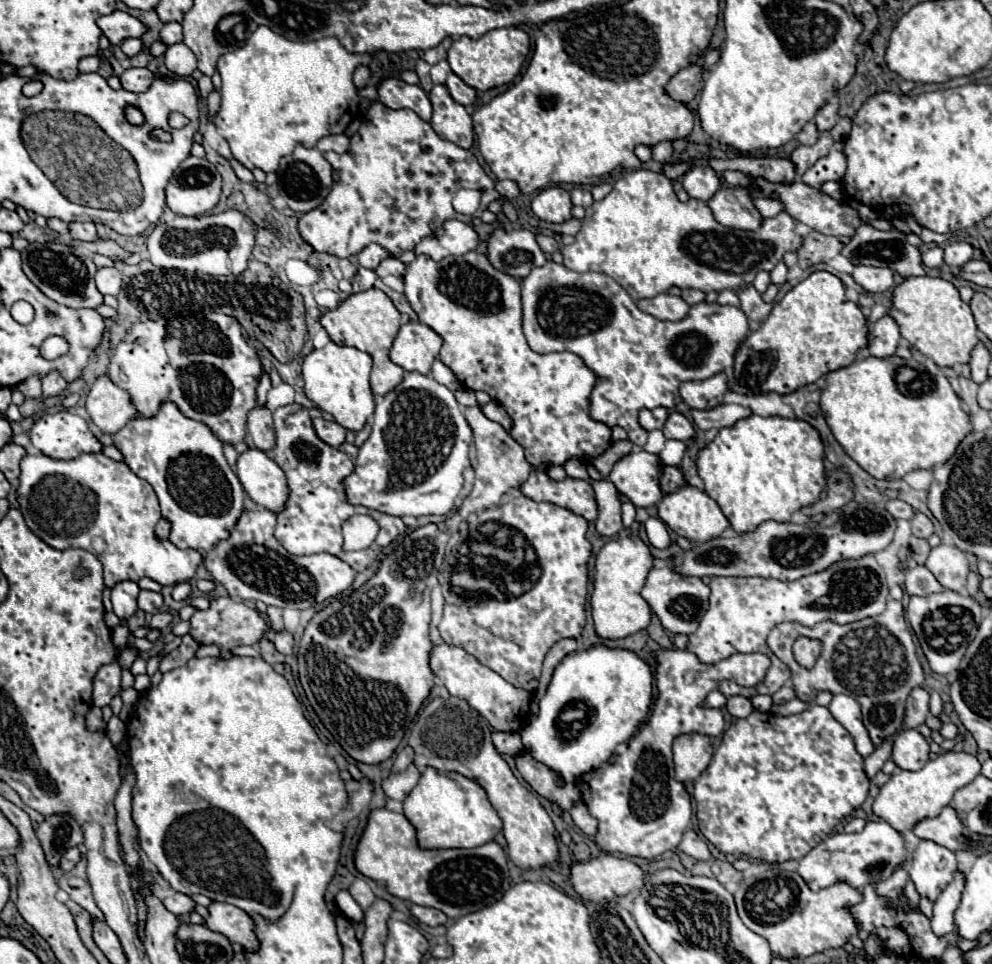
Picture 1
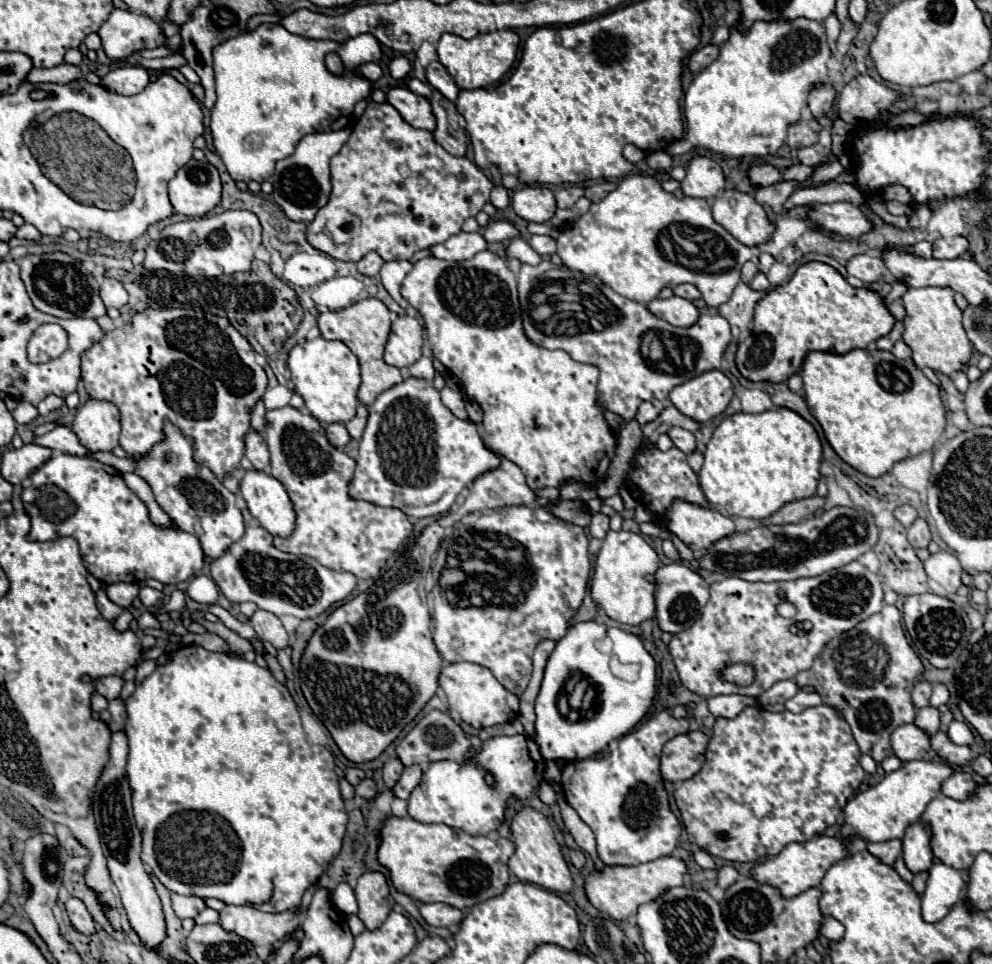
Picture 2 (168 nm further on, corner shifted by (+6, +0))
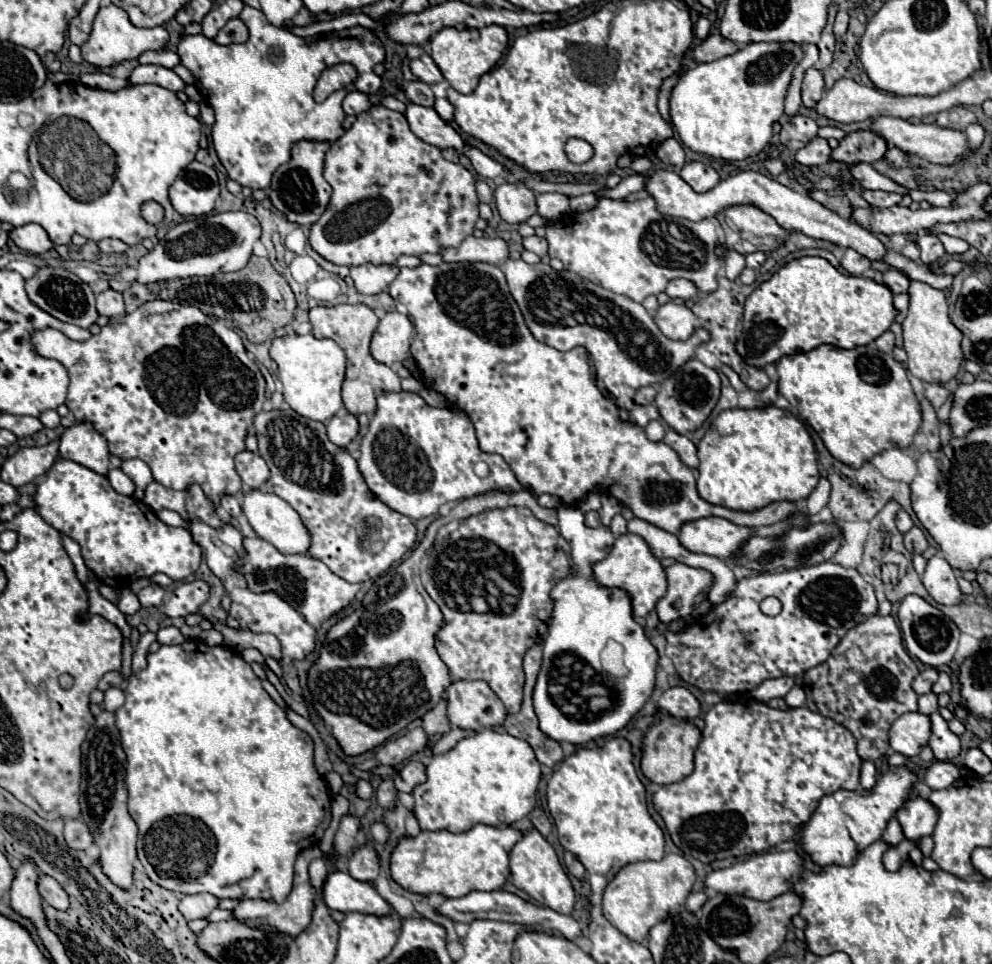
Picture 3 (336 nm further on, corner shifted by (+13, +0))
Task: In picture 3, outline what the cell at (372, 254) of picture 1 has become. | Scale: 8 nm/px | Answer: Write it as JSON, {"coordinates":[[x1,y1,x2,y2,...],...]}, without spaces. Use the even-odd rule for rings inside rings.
{"coordinates":[[364,263,358,267,350,267,350,277,354,279,354,285,364,295,382,293,386,285,394,281,398,275,398,269,394,265,372,265]]}

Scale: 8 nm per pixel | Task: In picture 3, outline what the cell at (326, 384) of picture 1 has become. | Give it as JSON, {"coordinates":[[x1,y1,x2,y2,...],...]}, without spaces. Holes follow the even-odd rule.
{"coordinates":[[314,335,276,337,270,347,270,357,278,363,278,379,284,385,284,399,298,415,324,423,334,417,340,407,344,407,342,383,346,357,336,341,316,339]]}

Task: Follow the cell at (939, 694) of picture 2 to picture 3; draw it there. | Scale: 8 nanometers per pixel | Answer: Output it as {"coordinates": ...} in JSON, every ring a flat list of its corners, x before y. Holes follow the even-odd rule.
{"coordinates":[[940,673,938,681,932,685,932,693,936,693,936,695,942,695,942,693,950,693,950,689,952,689,950,677,948,677,946,673]]}

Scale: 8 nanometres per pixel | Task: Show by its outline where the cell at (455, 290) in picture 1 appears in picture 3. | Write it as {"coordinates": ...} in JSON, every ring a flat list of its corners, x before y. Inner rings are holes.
{"coordinates":[[440,263,436,267,418,265,414,269,402,267,388,293,396,303,406,305,414,319,416,335,410,351,420,367,424,385,442,393,450,407,466,411,476,429,480,449,502,455,514,471,518,483,536,495,558,495,566,505,578,505,592,487,600,487,632,509,638,519,654,523,670,533,678,533,680,525,686,521,710,515,758,529,802,511,802,507,792,501,776,501,752,513,732,511,704,501,696,491,692,469,680,461,672,447,662,441,650,441,642,427,634,423,628,425,618,417,618,407,596,387,594,363,586,349,576,347,574,351,562,353,546,343,538,343,530,335,500,267,490,263]]}

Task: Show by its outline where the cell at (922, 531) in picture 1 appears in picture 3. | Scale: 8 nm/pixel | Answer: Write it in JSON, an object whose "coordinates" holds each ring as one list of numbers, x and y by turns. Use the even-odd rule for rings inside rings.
{"coordinates":[[912,527,908,533,904,533,904,545,910,553,924,553,924,549,928,547,926,537,918,527]]}

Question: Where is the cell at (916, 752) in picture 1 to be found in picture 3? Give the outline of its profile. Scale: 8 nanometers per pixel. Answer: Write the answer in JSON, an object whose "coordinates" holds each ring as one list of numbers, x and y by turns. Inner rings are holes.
{"coordinates":[[906,713,890,727,890,747,904,755,916,757,926,747,930,737,930,719,922,713]]}

